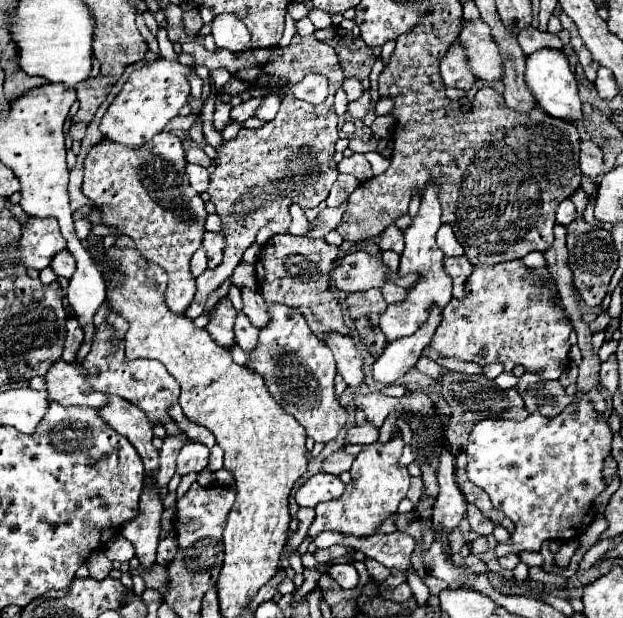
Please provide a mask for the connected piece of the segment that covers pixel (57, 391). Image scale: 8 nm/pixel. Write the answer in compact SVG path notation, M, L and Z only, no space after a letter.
M59 361L55 363L47 379L47 391L49 401L55 401L59 405L83 405L83 407L105 407L109 403L109 397L105 393L97 393L87 381L85 381L85 369L75 363Z

